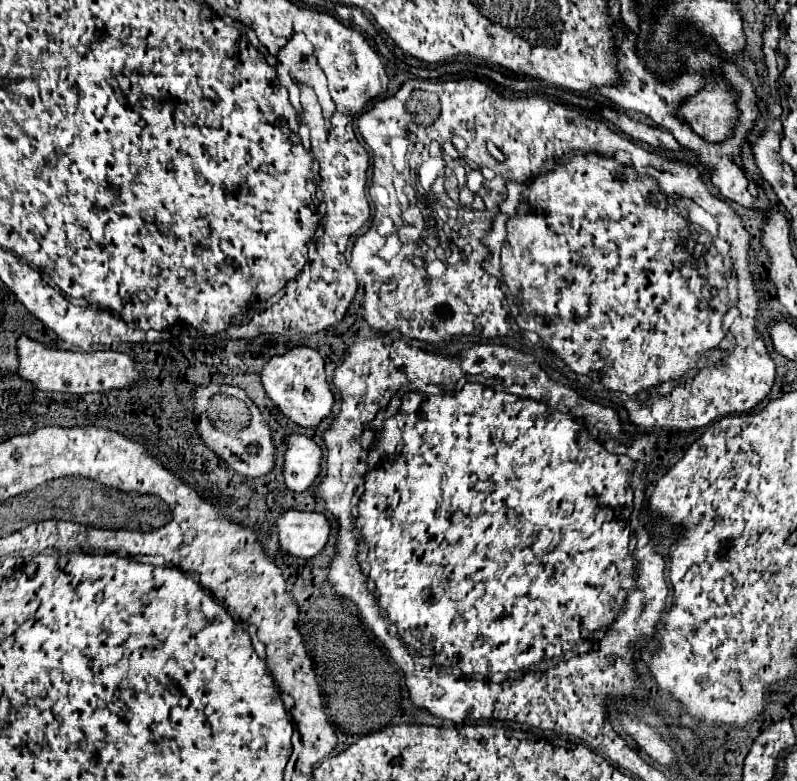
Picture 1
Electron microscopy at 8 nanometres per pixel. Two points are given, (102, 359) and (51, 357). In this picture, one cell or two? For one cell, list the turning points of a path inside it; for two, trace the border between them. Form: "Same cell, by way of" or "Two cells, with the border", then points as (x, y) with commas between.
Same cell, by way of (77, 358)

